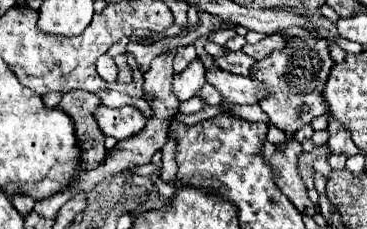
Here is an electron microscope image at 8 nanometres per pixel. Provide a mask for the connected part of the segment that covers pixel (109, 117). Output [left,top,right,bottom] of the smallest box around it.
[95,105,145,141]

